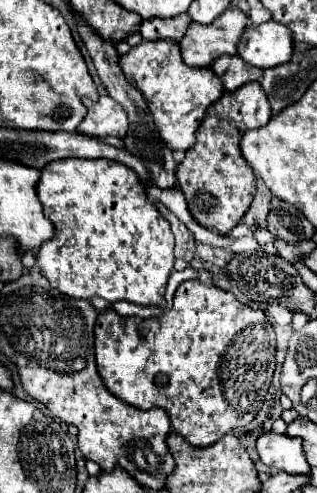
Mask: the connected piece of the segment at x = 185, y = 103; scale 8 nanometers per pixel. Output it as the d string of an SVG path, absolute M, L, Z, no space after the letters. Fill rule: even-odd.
M142 40L138 46L132 46L126 56L120 58L120 66L126 76L132 76L138 90L148 100L148 108L154 116L154 124L162 140L172 150L190 150L196 144L196 132L204 120L206 108L216 102L222 92L222 80L214 74L212 68L192 68L186 66L180 56L180 44L164 40Z

